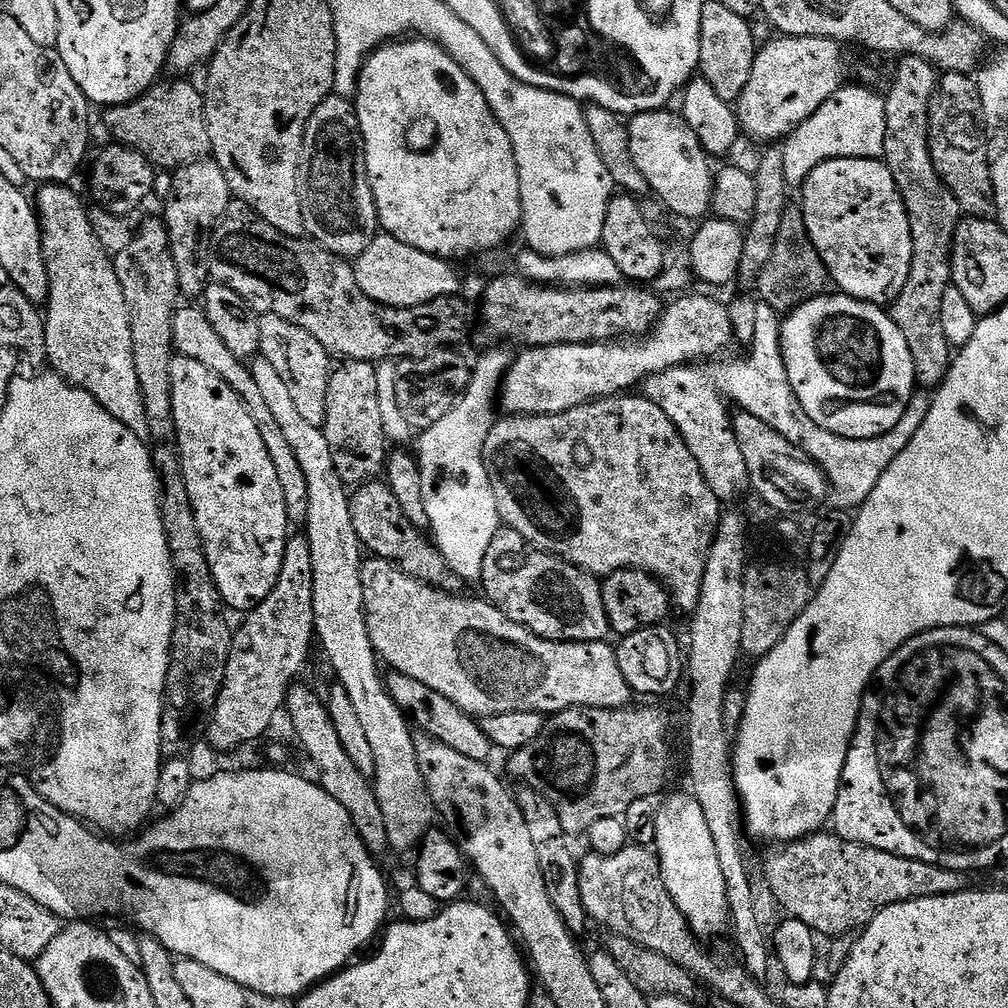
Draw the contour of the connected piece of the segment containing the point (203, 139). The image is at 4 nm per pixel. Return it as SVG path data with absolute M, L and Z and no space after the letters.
M188 82L157 83L139 99L128 104L111 105L103 112L105 126L114 134L113 139L139 150L157 168L175 170L192 159L205 159L212 151L208 123L205 120L205 102L201 89Z

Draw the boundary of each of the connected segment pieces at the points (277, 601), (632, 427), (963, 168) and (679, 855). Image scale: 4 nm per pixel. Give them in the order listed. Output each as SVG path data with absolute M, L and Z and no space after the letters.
M289 535L288 541L286 542L286 550L284 551L282 570L280 571L280 577L276 583L276 588L261 604L247 613L247 615L243 617L243 620L244 625L242 625L241 628L237 627L235 631L233 631L232 645L230 646L230 658L226 662L226 678L222 682L222 690L218 694L218 702L214 706L212 716L208 720L206 729L206 740L209 740L209 742L220 752L232 752L235 748L244 748L247 744L254 743L259 736L267 734L268 727L276 720L276 715L278 715L279 712L281 715L282 709L285 707L288 698L288 692L297 683L298 677L296 677L296 675L303 670L304 663L308 660L308 651L311 650L312 644L314 648L314 637L316 634L316 627L314 626L314 562L312 561L310 542L308 541L307 535Z
M621 394L574 406L574 410L566 410L553 416L508 414L497 419L486 438L484 465L490 478L490 486L494 486L494 498L498 502L501 521L518 534L522 534L522 538L529 540L536 548L541 548L552 556L558 556L568 564L575 564L582 571L590 572L597 578L609 576L611 572L623 568L636 568L639 572L648 572L668 589L672 603L677 609L681 608L685 614L695 611L699 604L699 596L702 594L703 572L706 570L711 546L719 530L722 502L702 474L702 466L698 466L694 454L690 454L690 446L686 446L678 426L674 426L674 422L666 418L666 410L662 410L662 406L647 400L643 394Z
M945 72L939 77L930 102L930 158L944 185L954 194L965 217L995 217L996 195L992 164L988 161L988 138L982 119L982 98L975 79L966 72Z
M678 792L661 801L657 819L657 837L654 851L659 858L659 868L662 870L662 880L666 890L674 899L691 930L701 941L708 942L710 938L718 937L730 924L726 882L721 871L713 835L705 813L698 800L690 792Z

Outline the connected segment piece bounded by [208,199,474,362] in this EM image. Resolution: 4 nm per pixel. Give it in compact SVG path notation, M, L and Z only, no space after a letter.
M233 199L232 205L228 207L226 210L226 214L221 218L220 225L217 226L215 232L212 233L212 253L210 254L210 258L208 259L208 271L210 273L211 279L215 281L217 284L225 284L226 286L230 286L230 290L234 290L238 294L242 294L242 298L246 298L246 302L250 305L250 307L255 311L261 314L267 314L270 316L277 316L278 318L286 318L286 322L294 322L294 326L302 326L302 330L306 330L310 334L314 334L314 338L318 338L318 342L322 342L322 346L329 352L333 357L343 358L344 360L371 360L373 362L381 362L380 360L392 360L391 362L399 362L401 360L413 360L414 358L422 358L426 354L434 354L435 352L447 349L449 346L460 346L456 344L460 344L464 339L468 336L468 331L472 328L472 312L474 316L474 308L471 308L470 305L467 304L466 301L463 300L463 295L457 294L454 296L443 296L442 298L434 298L430 302L426 302L422 306L410 306L409 308L388 308L384 304L379 304L378 302L374 302L371 300L369 296L366 294L362 294L362 286L358 286L358 282L356 281L356 270L355 267L345 257L335 256L333 252L328 252L326 249L322 247L321 244L317 244L315 240L311 238L301 238L298 236L287 236L286 234L282 234L278 230L274 230L274 226L270 226L262 217L259 216L254 210L250 210L250 206L246 206L246 202L242 202L238 199Z

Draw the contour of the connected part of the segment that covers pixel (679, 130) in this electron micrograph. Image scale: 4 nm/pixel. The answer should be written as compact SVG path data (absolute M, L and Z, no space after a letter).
M668 111L640 112L627 121L630 152L638 170L650 182L651 195L661 200L673 217L699 221L709 215L714 204L713 161L683 115Z

